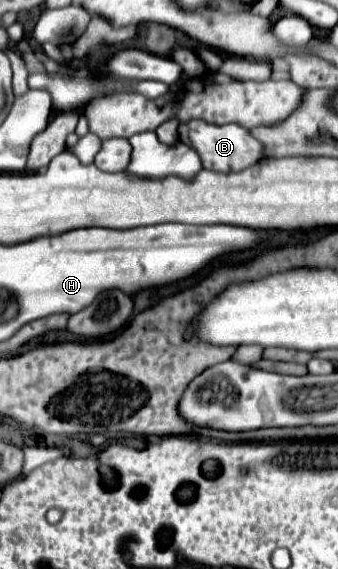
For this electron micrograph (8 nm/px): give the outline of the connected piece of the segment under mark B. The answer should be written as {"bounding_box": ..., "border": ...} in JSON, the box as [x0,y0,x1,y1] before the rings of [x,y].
{"bounding_box":[183,119,265,173],"border":[[[193,119],[193,121],[183,123],[183,125],[187,125],[191,147],[199,153],[203,167],[209,171],[221,171],[221,173],[241,171],[241,169],[247,169],[247,167],[265,159],[263,143],[259,139],[255,139],[249,133],[249,129],[243,129],[241,125],[235,125],[235,123],[211,125],[211,123],[199,121],[199,119]]]}

